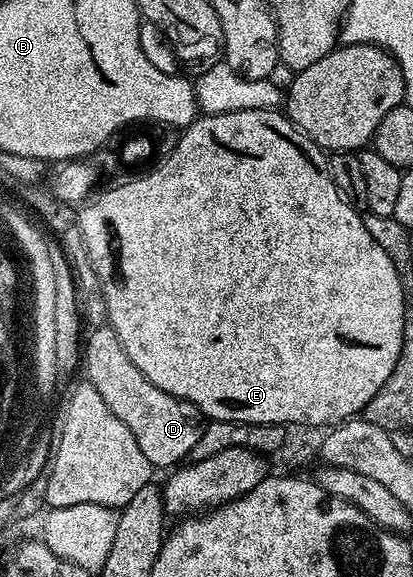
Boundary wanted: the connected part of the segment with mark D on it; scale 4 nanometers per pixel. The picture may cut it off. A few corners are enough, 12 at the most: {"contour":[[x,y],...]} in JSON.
{"contour":[[111,326],[82,370],[153,468],[179,467],[206,425],[134,368]]}

